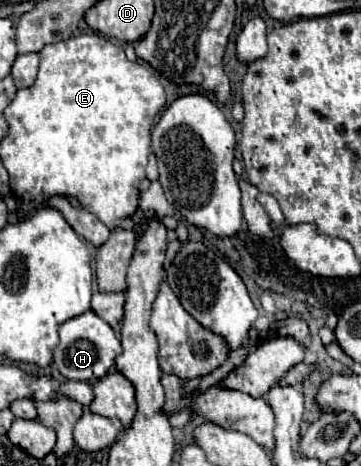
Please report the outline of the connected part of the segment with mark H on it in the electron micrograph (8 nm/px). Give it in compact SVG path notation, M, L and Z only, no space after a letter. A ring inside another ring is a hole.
M88 310L76 318L66 320L60 326L60 342L54 348L54 368L68 380L96 382L112 370L114 360L120 352L122 346L114 330L104 320L100 320L92 310Z

